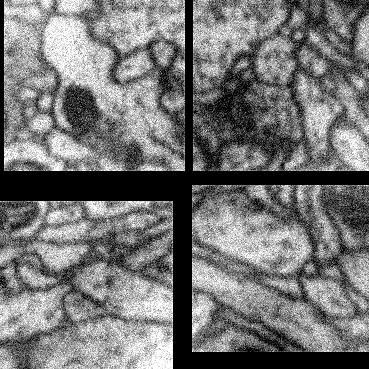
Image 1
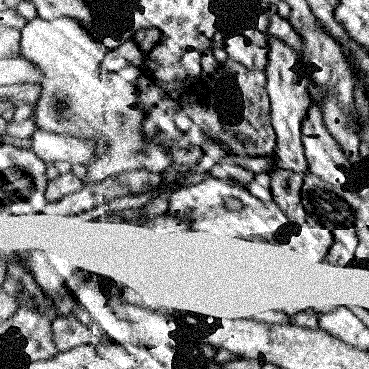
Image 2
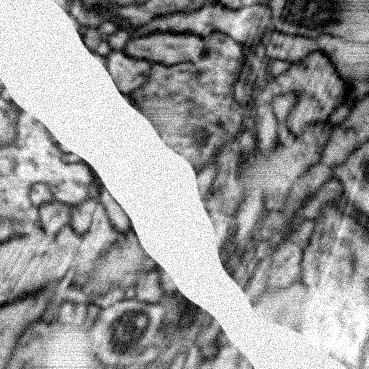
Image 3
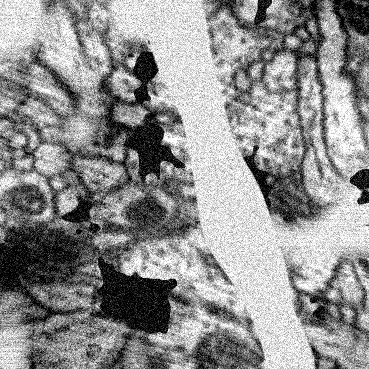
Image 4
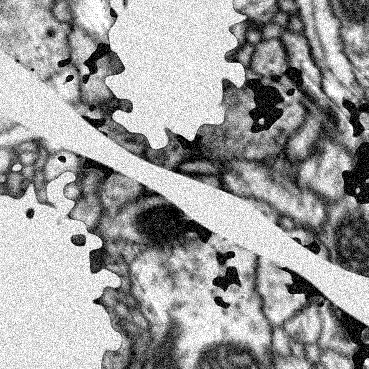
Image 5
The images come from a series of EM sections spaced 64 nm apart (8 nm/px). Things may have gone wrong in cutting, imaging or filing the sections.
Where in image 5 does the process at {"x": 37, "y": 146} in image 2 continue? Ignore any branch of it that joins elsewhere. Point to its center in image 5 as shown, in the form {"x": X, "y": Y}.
{"x": 117, "y": 190}

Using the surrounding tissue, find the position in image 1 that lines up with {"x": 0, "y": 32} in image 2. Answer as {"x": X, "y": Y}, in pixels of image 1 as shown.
{"x": 22, "y": 26}

